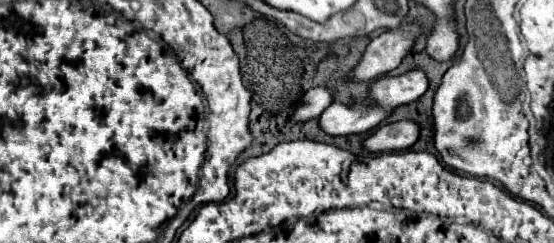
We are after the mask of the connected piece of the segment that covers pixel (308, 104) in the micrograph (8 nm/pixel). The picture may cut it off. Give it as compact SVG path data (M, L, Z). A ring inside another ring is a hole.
M326 86L312 88L304 94L302 104L296 108L294 120L304 122L304 120L310 120L310 118L318 118L324 112L324 108L328 108L330 104L332 104L332 92Z

